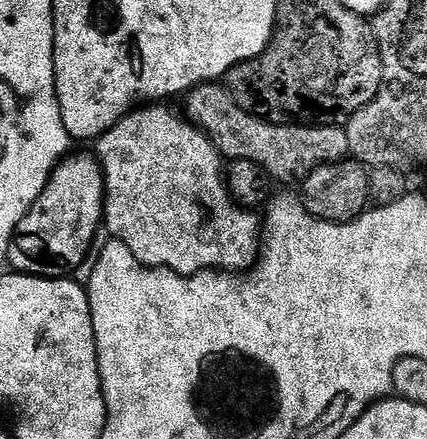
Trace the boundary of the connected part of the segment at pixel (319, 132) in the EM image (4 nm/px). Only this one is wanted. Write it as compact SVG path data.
M221 83L197 85L194 89L189 90L184 101L184 116L213 140L213 146L221 152L222 158L229 161L250 161L255 163L259 167L263 167L263 171L267 171L269 176L277 183L281 183L281 181L300 183L304 181L308 173L315 171L318 165L334 165L336 161L344 161L350 156L347 131L340 124L320 127L300 123L272 125L270 121L265 121L262 117L255 117L243 107L239 107L239 103L235 103L235 99L229 94L228 88Z

